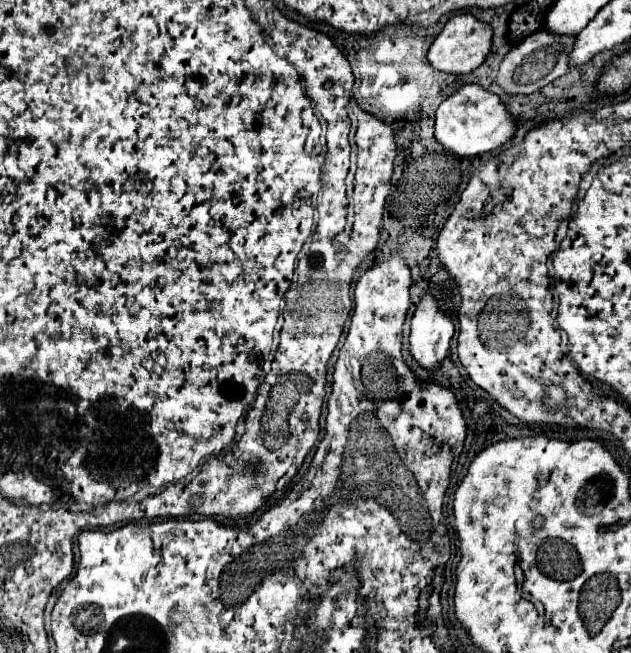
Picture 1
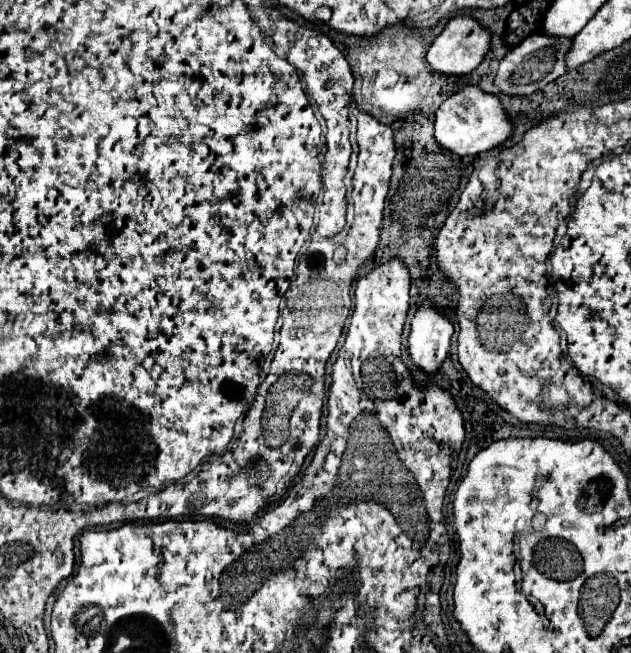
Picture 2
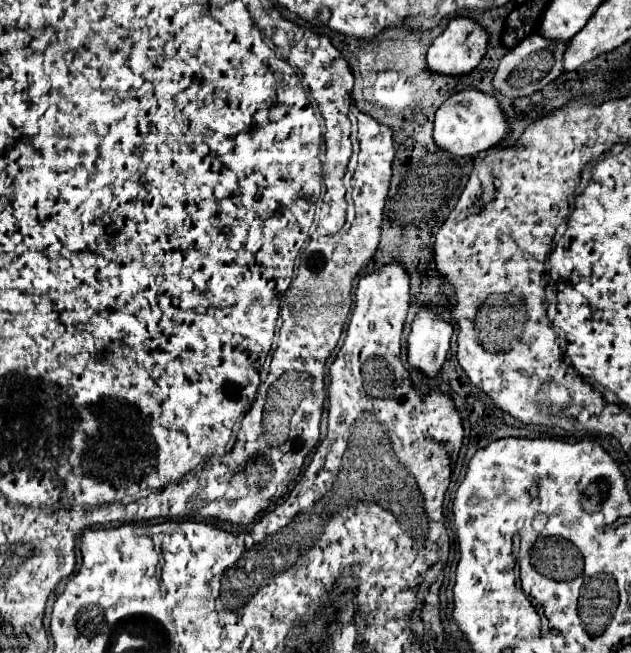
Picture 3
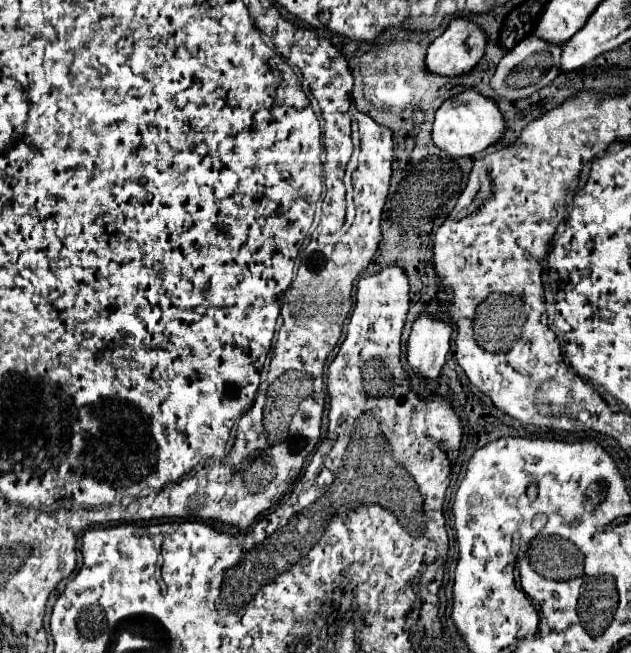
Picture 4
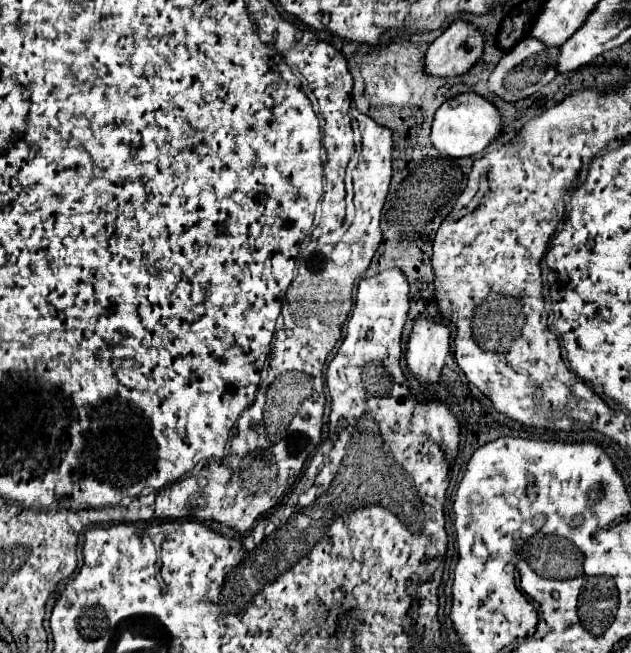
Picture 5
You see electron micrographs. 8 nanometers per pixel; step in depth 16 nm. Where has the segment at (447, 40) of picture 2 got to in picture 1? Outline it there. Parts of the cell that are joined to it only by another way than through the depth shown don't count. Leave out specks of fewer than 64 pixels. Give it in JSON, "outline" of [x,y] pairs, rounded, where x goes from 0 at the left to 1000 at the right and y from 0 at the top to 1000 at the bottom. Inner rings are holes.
{"outline":[[[726,21],[707,34],[704,46],[685,64],[685,70],[678,77],[678,95],[685,104],[691,104],[697,110],[745,113],[767,95],[770,83],[777,80],[777,64],[780,64],[780,46],[770,37],[764,37],[761,31],[754,31],[745,21]]]}

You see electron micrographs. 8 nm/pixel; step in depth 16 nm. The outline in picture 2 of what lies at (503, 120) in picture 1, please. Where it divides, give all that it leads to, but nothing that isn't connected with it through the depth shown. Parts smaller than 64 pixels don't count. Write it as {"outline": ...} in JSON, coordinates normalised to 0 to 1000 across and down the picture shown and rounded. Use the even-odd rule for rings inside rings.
{"outline":[[[758,132],[732,135],[729,141],[716,144],[710,153],[704,153],[700,162],[691,168],[688,211],[704,230],[710,230],[723,239],[754,239],[761,233],[773,233],[773,230],[792,224],[805,211],[808,202],[811,202],[811,193],[802,181],[802,172],[796,168],[789,150],[764,141]]]}

